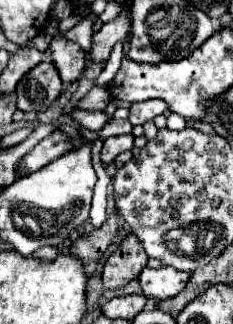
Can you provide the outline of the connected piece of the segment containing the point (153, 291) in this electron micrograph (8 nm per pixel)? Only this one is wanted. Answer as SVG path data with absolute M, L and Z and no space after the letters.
M145 267L145 271L141 271L139 275L143 295L149 299L175 297L185 289L187 281L189 281L189 273L177 271L173 267L159 267L159 269Z

